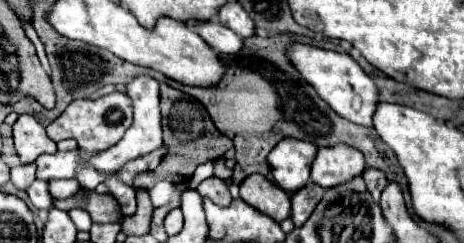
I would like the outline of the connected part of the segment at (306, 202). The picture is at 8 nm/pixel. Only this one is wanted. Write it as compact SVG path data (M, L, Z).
M308 183L306 187L302 187L302 191L296 191L292 195L292 215L290 217L296 227L302 227L306 223L314 207L322 201L322 195L324 195L322 187L314 187L314 183Z

